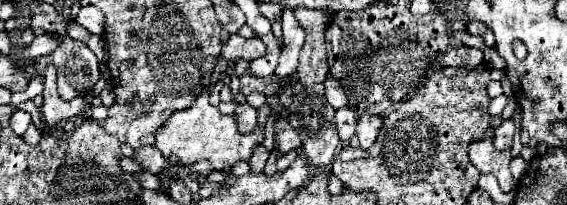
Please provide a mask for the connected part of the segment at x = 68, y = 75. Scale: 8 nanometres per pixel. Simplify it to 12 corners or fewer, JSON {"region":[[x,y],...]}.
{"region":[[63,36],[33,72],[57,68],[59,96],[85,96],[99,80],[97,56]]}

